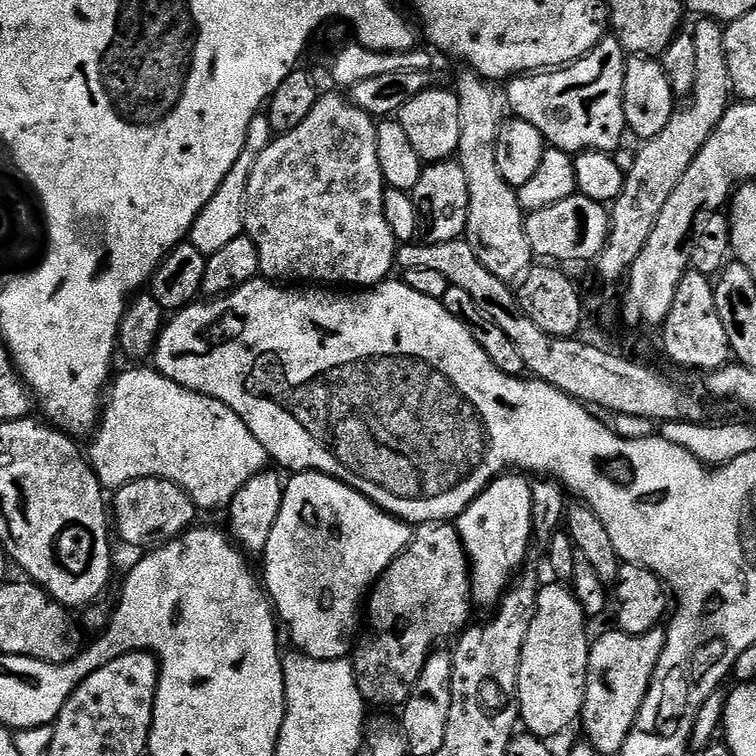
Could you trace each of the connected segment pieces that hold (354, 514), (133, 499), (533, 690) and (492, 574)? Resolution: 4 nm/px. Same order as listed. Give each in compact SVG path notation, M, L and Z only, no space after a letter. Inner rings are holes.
M298 472L295 473L284 485L284 497L282 498L282 511L278 514L278 522L274 522L274 530L270 533L270 542L266 544L266 550L262 557L264 563L264 576L262 572L262 584L274 605L274 612L277 617L288 627L288 632L292 635L292 640L297 649L310 658L319 660L335 660L344 658L353 651L358 639L358 629L362 624L362 605L369 595L370 589L375 584L377 578L392 565L394 558L398 558L407 548L412 540L413 529L405 521L389 512L384 512L377 504L367 500L361 492L354 491L348 484L343 484L340 480L335 480L332 476L326 476L322 472Z
M157 476L138 478L129 484L115 489L110 500L110 508L114 513L114 528L128 544L139 550L148 550L167 541L175 540L184 535L189 528L197 523L198 509L195 502L174 482L163 480ZM113 508L113 509L112 509ZM116 511L116 516L115 512Z
M551 582L545 583L540 591L536 593L536 613L530 622L530 630L526 634L526 642L522 646L522 658L518 666L518 702L520 703L520 724L523 725L531 735L539 740L551 741L551 736L560 736L572 723L580 720L580 715L584 709L584 699L586 698L586 682L588 681L588 650L590 647L590 635L588 636L589 621L584 615L584 607L578 602L575 592L567 583Z
M524 474L500 476L488 484L470 506L466 506L454 523L468 555L472 573L472 603L477 609L495 609L508 595L517 575L516 570L528 554L528 543L534 540L529 477Z

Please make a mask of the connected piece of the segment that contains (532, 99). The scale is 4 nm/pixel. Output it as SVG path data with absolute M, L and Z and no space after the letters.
M614 34L601 38L593 52L588 52L581 60L555 70L545 70L535 74L520 74L507 81L508 104L521 120L530 122L539 130L541 137L551 147L561 148L569 154L581 152L615 153L620 139L626 136L624 122L624 66L626 53L622 42Z

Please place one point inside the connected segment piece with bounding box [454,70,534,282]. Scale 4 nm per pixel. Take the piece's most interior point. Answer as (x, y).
(497, 231)

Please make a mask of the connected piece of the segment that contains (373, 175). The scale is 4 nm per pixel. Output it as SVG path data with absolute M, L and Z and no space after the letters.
M339 91L328 92L317 99L314 110L306 117L302 126L294 126L294 130L277 135L262 150L260 157L254 162L254 170L246 186L244 199L244 232L258 246L260 259L260 276L273 282L300 282L308 280L312 286L355 286L357 289L374 288L377 284L384 283L393 275L396 268L396 249L398 241L394 230L390 230L390 222L386 222L384 213L384 175L382 166L378 164L378 134L376 133L377 121L365 108L353 102L347 95L339 96Z

